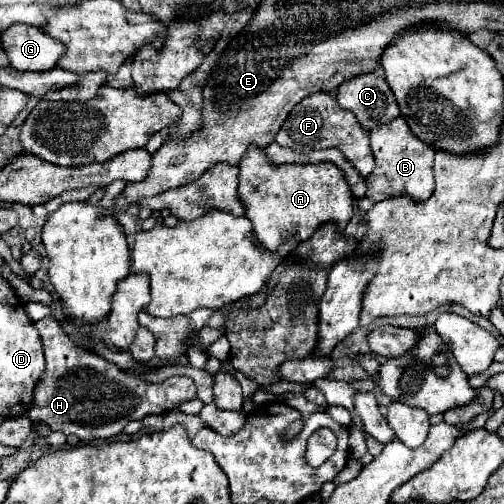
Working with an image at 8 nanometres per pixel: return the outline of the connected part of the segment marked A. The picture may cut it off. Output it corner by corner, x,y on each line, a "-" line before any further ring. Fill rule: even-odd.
253,148
241,160
239,170
239,196
245,204
245,216
251,220
259,242
271,252
277,252
285,240
307,240
327,222
345,228
353,216
353,194
345,174
331,162
273,166
261,148

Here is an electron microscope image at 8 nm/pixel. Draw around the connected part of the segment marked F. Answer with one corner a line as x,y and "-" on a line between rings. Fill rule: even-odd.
331,94
309,96
301,104
297,104
289,112
281,130
277,132
275,142
279,146
291,148
295,152
337,148
357,168
359,174
369,174
373,170
373,154
371,154
371,148
369,148
369,132
359,128
357,118
351,116
351,112
337,108
337,100

